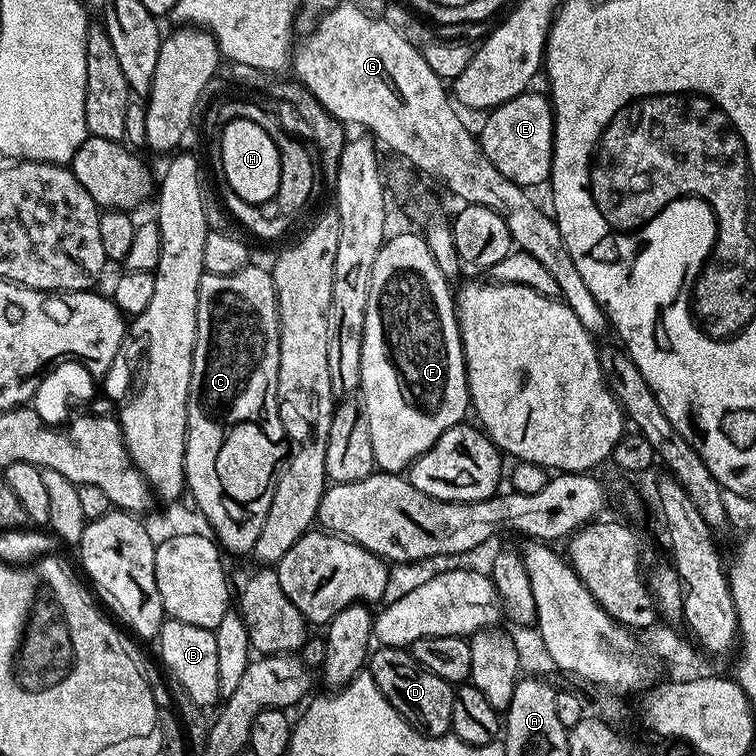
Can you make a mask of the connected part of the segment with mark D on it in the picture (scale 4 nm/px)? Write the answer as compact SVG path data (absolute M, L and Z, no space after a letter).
M377 647L369 655L366 670L378 682L378 690L406 718L413 728L426 736L447 736L452 730L452 715L454 714L454 698L456 693L453 685L447 684L438 674L426 670L412 657L411 651L403 648Z

